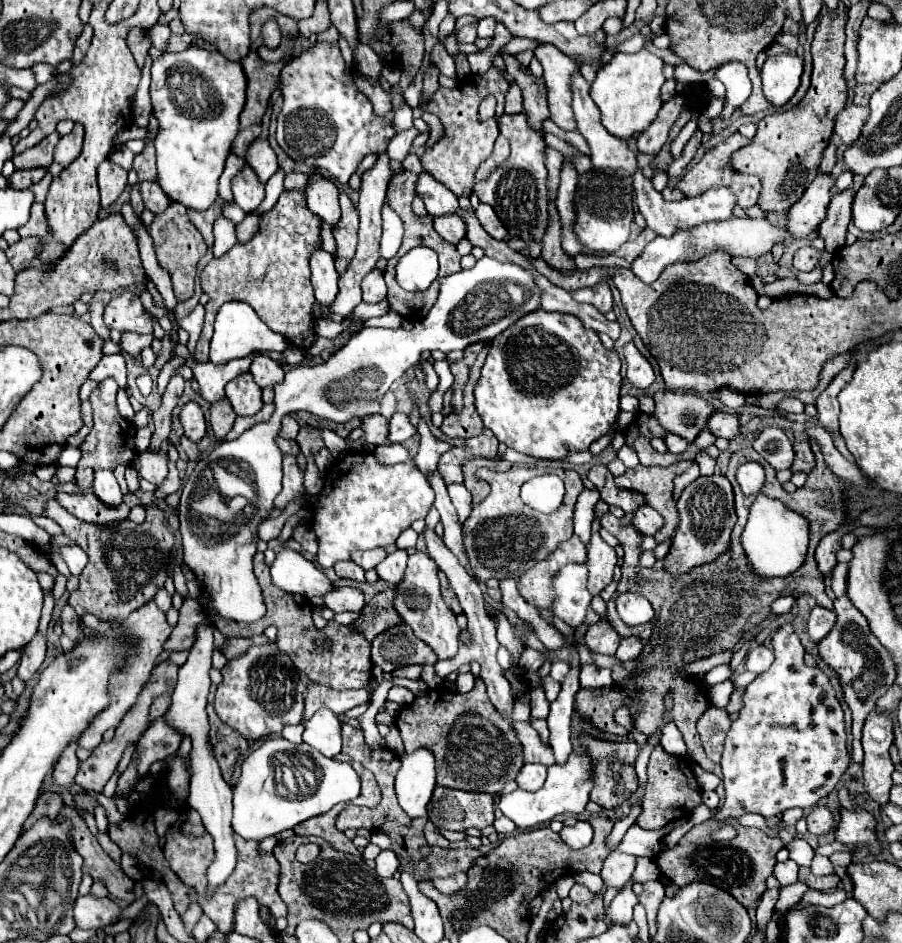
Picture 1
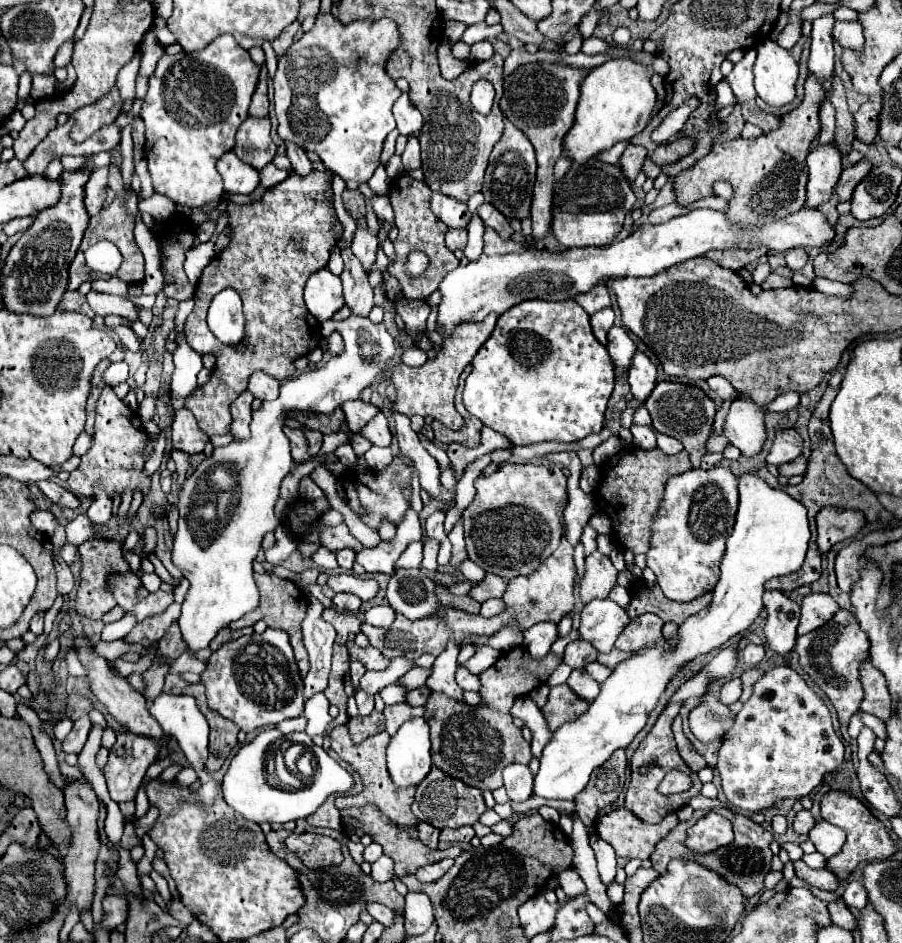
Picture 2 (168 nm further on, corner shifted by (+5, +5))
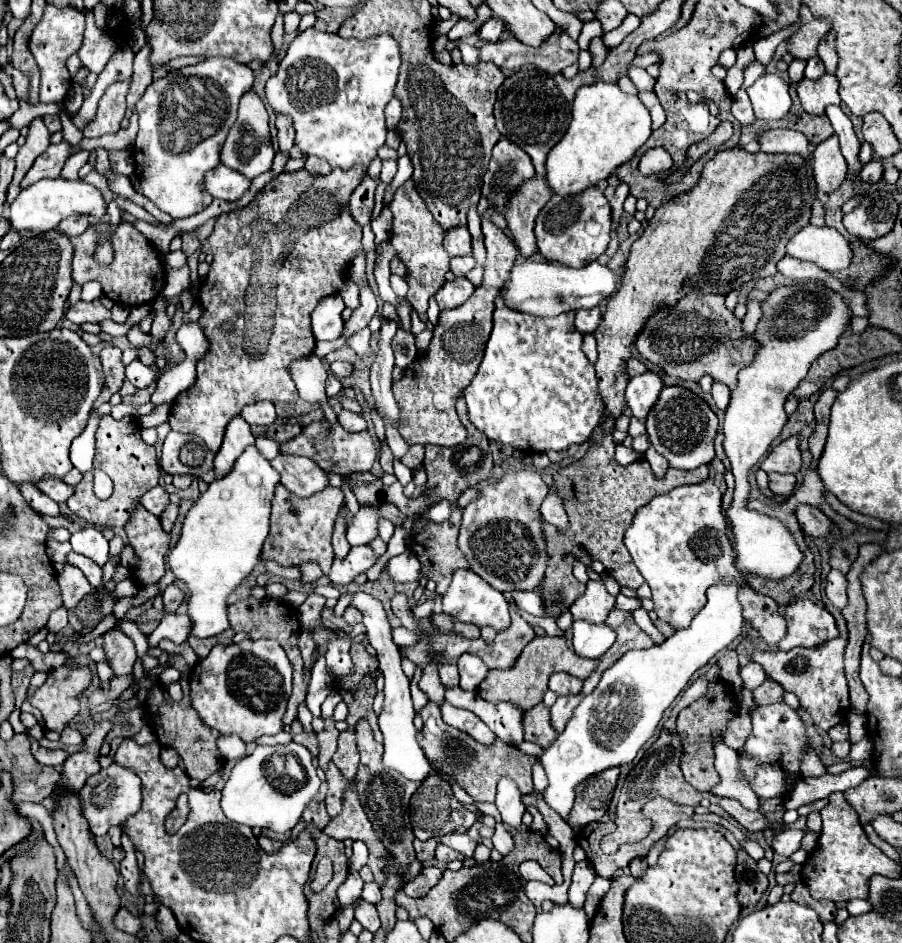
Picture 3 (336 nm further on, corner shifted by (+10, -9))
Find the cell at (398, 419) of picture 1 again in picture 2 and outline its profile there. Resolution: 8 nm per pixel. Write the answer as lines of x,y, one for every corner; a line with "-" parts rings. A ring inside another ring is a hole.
379,412
367,426
363,426
359,430
359,434
363,438
367,438
371,444
375,446
389,446
391,444
391,432
389,432
389,424
387,418
383,416
383,412

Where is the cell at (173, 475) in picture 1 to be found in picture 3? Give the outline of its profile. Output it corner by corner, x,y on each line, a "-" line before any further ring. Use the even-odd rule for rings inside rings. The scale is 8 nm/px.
156,486
156,488
148,490
148,492
142,496
142,506
144,506
148,512
152,512
154,516
160,516
162,510
168,506
168,502
170,502
168,492
166,492
166,488
162,488
162,486

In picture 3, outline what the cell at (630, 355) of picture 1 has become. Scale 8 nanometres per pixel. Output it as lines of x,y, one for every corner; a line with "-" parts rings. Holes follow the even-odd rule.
652,372
630,378
630,382
626,386
626,402
628,402
628,408
632,410
632,416
636,416
640,422
644,422
648,410
658,400
658,394
662,392
662,388
664,388
664,384
662,384
660,376
652,374

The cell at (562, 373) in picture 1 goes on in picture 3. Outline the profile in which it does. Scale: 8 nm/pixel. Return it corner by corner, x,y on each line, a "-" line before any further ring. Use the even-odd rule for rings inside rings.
496,298
494,328
492,328
490,340
486,344
482,364
480,364
476,376
472,378
472,382
464,388
464,398
466,398
470,422
482,434
486,434
488,440
512,446
514,450
520,450
524,454
536,454
536,452
548,452
548,450
558,450
560,452
560,450
568,450
572,444
584,444
586,440
590,440
590,436
596,430
596,426
600,424
600,416
604,412
604,404
602,404
602,398
600,398
600,392
598,392
598,378
596,378
596,372
594,372
594,364
588,364
588,358
582,352
582,334
574,326
574,312
564,312
564,314
558,314
554,318
540,318
540,316
532,316
532,314
512,312
510,308
504,308
504,304
500,304
500,298

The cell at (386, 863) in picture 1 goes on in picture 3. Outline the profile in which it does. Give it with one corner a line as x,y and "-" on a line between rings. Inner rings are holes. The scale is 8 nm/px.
368,882
368,884
364,884
362,898
364,898
366,902
370,902
370,904
378,904
378,902
382,900
382,896
380,896
380,886
378,886
376,882

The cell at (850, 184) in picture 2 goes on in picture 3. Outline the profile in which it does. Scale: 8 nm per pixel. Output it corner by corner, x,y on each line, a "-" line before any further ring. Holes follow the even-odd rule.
872,160
868,164
862,166
860,170
860,184
876,184
882,178
882,162
880,160

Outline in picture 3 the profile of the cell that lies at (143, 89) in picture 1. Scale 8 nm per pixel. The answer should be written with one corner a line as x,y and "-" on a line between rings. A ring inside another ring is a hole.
90,226
84,234
72,238
72,244
74,244
74,262
72,262
74,282
82,286
90,280
98,280
104,294
110,300
124,304
124,306
140,306
140,304
152,302
160,294
162,284
164,284
164,268
162,268
158,250
134,226
118,226
118,230
112,232
108,238
110,244
114,246
114,260
112,260
112,264
104,266
104,264
98,264
94,258
96,246
100,242
98,240
100,234
104,234
104,232
96,232
94,226

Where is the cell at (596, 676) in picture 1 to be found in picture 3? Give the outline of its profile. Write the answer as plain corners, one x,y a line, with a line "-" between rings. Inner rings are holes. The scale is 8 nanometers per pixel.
570,694
570,696
558,696
558,700
554,702
554,706
550,708
552,714
552,726
562,732
564,726
568,724
568,720
572,718
574,708
580,704
582,694

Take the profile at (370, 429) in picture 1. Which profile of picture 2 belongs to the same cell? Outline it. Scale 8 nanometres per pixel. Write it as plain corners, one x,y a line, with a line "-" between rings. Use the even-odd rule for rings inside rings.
351,400
351,402
343,402
341,410
345,414
345,420
349,424
349,428
353,430
353,434
357,434
377,412
379,408
369,404
369,402
361,402
361,400

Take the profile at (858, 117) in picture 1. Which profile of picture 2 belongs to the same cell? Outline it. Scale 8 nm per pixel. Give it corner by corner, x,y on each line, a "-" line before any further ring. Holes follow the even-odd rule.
871,98
853,116
855,136
861,142
867,142
867,144
877,142
877,114
881,114
881,100
879,98

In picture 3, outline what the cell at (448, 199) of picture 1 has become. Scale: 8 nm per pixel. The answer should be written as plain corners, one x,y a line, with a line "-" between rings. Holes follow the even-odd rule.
458,226
458,228
450,228
446,230
444,236
444,248
448,250
450,256
464,256
472,252
472,244
468,240
470,232
466,226

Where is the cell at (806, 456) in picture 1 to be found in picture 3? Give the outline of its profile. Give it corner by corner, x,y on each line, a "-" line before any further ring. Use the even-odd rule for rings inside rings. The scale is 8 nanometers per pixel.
768,474
770,480
770,490
774,494
786,494
790,496
796,486
796,476
794,474

